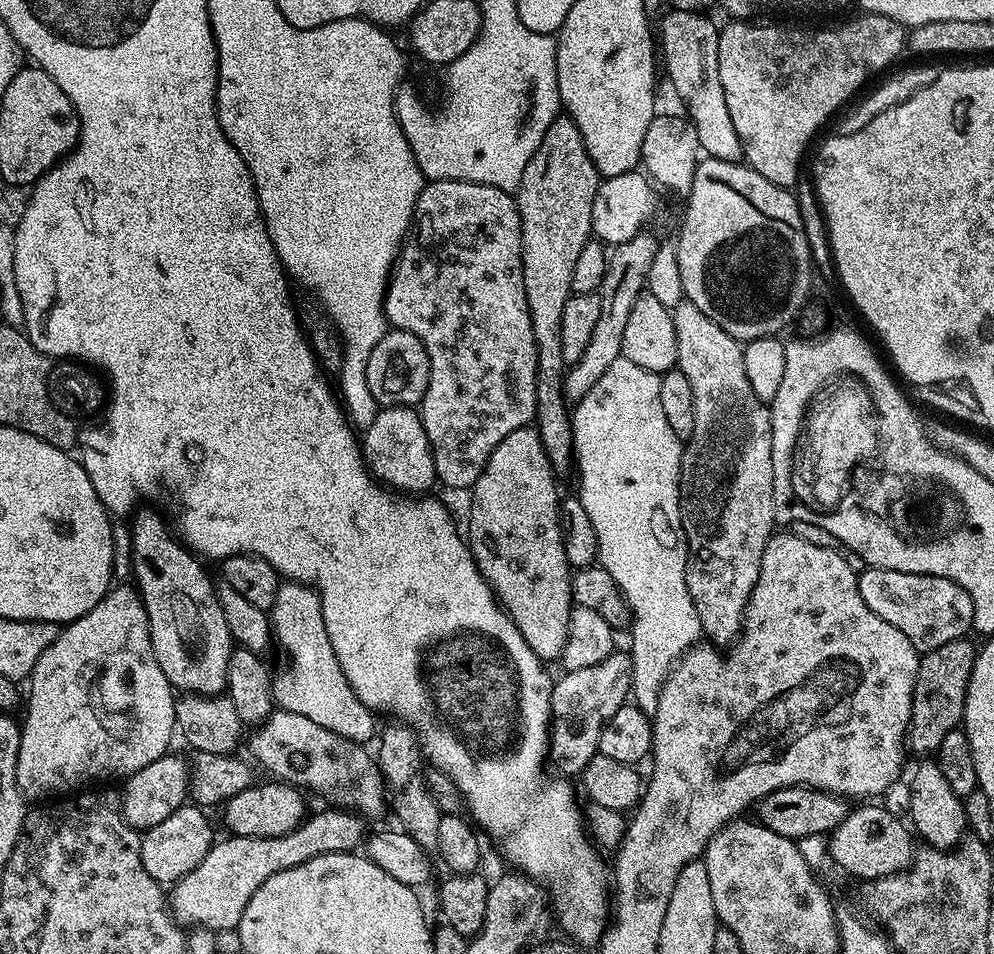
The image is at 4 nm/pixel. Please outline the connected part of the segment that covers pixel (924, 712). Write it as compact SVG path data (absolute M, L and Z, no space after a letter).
M961 638L946 642L946 646L938 646L938 650L930 650L921 655L912 695L912 717L906 737L907 747L911 751L913 748L916 752L924 752L920 754L934 754L942 746L942 738L946 738L950 730L961 727L966 690L978 651L977 645L972 645L970 641Z

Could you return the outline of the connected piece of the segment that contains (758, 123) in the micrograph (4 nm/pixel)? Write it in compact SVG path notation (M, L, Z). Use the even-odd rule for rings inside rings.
M860 14L860 17L857 20L848 20L845 24L840 24L837 28L787 28L784 24L752 24L756 22L749 22L744 18L736 18L731 22L732 24L723 25L720 28L720 37L718 38L718 75L722 77L722 91L726 93L726 106L730 110L730 119L734 121L734 130L738 130L738 138L742 142L742 146L744 147L744 160L746 161L749 168L752 168L758 174L762 174L762 178L766 178L770 182L774 182L780 188L791 189L793 185L797 183L801 179L802 173L800 173L800 159L804 156L804 151L808 148L808 143L812 140L812 135L815 134L816 131L819 130L820 127L823 126L824 123L827 122L828 119L831 118L832 115L835 114L836 111L839 110L840 107L843 106L844 103L847 102L848 99L851 98L852 95L855 94L856 91L859 90L860 87L863 86L864 83L867 82L868 76L872 76L875 72L880 72L883 68L888 68L892 63L895 62L896 59L900 56L900 51L905 51L906 48L906 28L905 25L900 24L896 20L891 20L890 18L886 18L885 16L874 16L871 14Z

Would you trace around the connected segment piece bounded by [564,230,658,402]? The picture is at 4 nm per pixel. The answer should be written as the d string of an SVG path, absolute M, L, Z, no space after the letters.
M648 230L640 232L634 238L611 249L605 278L598 291L600 313L598 323L590 334L590 346L586 346L582 358L564 373L564 394L569 401L582 399L590 390L590 386L594 386L594 382L598 382L598 378L602 378L602 374L606 374L606 370L610 370L610 366L614 366L614 362L621 359L626 321L630 319L630 310L634 302L638 302L640 295L646 291L650 266L658 247L658 240L655 240L650 232Z

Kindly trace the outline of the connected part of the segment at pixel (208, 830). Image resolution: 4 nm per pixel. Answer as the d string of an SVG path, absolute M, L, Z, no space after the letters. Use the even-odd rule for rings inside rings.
M185 806L174 810L170 818L158 822L158 826L147 829L140 837L140 853L142 854L142 866L146 866L146 874L154 878L161 886L171 886L186 878L214 843L212 836L212 824L203 807Z

